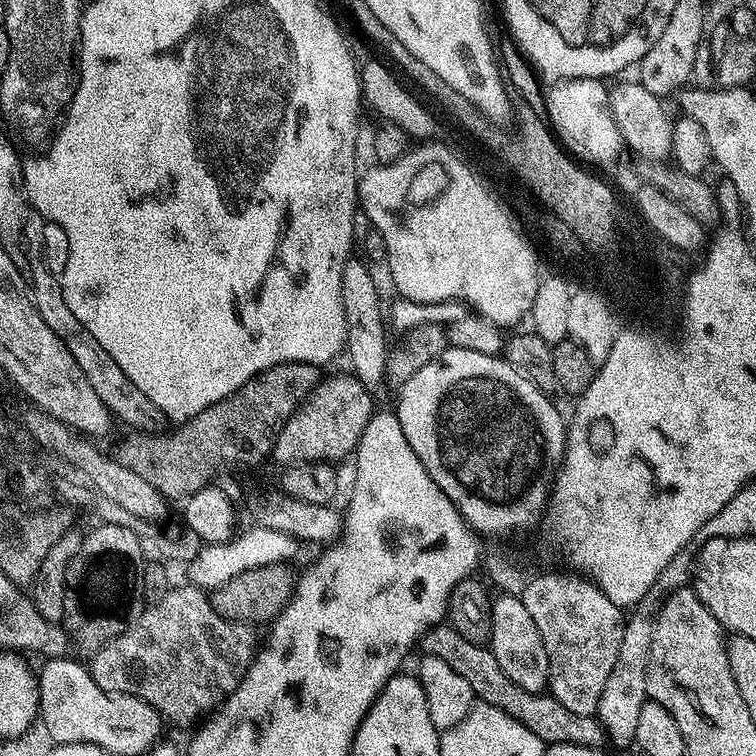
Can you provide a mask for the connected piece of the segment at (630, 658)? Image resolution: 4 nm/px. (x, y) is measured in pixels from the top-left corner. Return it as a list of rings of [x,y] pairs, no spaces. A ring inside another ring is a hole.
[[[686,547],[678,554],[674,554],[674,558],[668,563],[666,570],[662,570],[662,574],[658,574],[654,586],[650,586],[650,590],[646,590],[646,594],[635,604],[634,611],[627,617],[620,656],[613,672],[606,680],[598,709],[598,719],[604,728],[605,737],[609,741],[613,740],[620,748],[633,747],[636,739],[640,707],[648,700],[648,666],[650,663],[648,652],[650,656],[654,648],[656,620],[660,617],[660,611],[664,603],[668,601],[668,596],[689,583],[688,567],[692,564],[692,551],[691,547]]]

